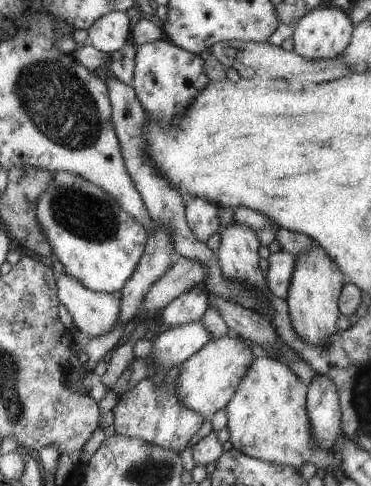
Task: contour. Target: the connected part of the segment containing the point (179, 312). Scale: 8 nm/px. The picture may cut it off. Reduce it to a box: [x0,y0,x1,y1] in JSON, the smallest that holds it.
[160,285,209,328]

